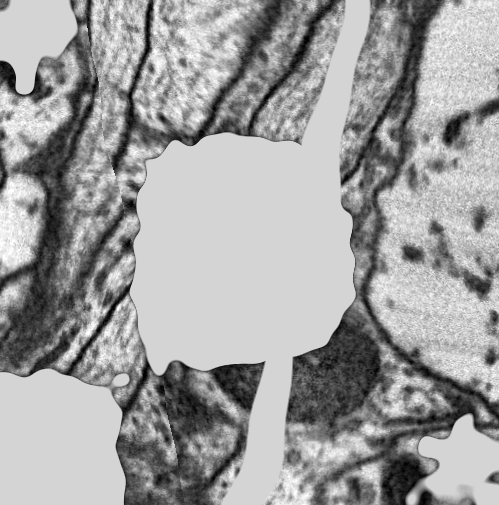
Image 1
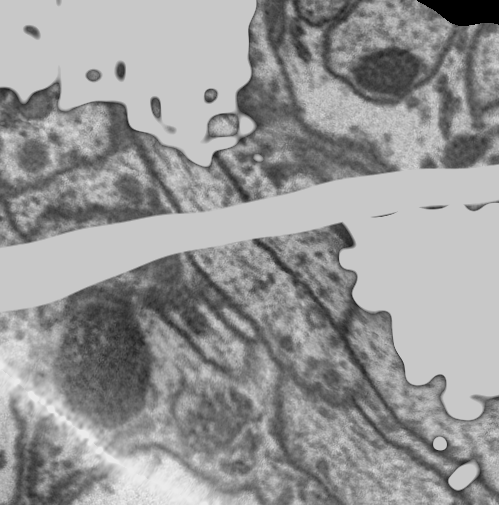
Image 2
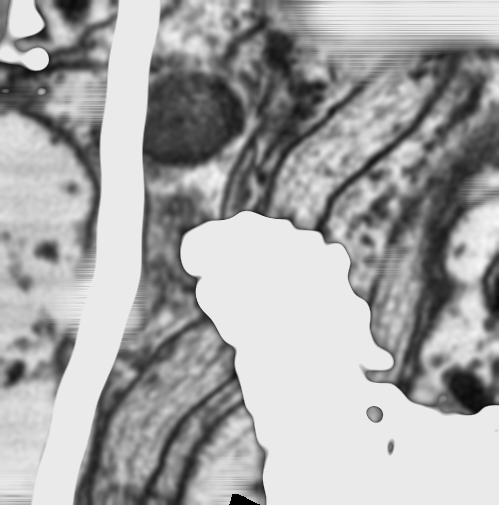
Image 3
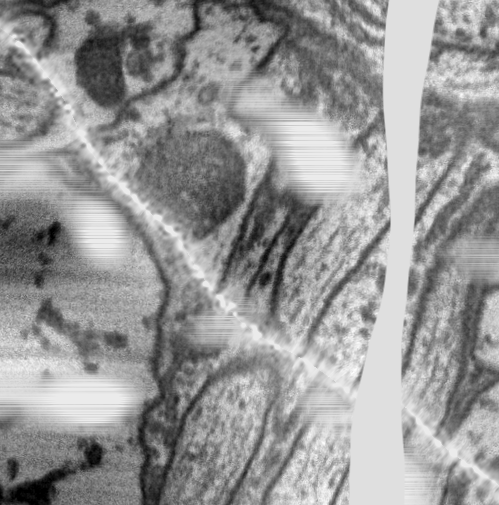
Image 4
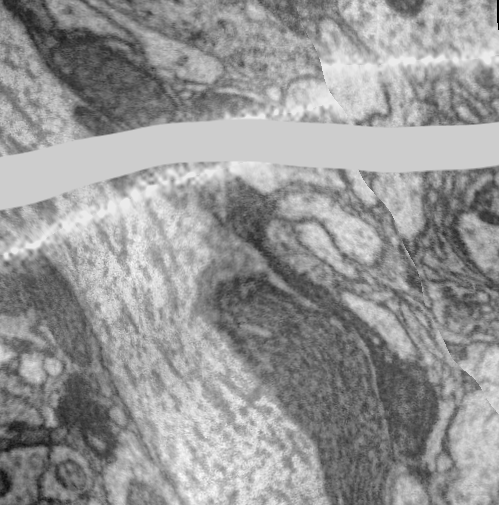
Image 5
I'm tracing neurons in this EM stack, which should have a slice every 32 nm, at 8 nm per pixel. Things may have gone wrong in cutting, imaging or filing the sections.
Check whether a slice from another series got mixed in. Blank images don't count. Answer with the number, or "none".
5

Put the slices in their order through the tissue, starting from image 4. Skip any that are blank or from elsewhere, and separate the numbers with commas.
4, 1, 3, 2

